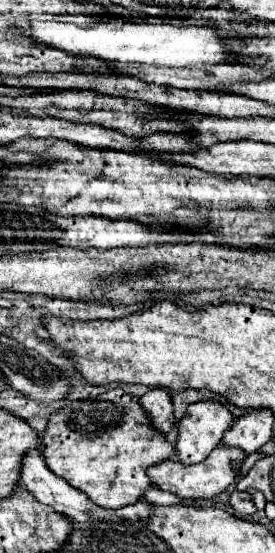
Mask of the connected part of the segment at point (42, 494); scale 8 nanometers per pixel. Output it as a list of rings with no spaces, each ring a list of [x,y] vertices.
[[[37,447],[29,449],[27,457],[21,461],[21,481],[23,481],[25,489],[31,491],[33,495],[37,495],[37,499],[41,503],[53,507],[57,513],[65,515],[73,523],[83,523],[83,521],[113,521],[115,523],[115,521],[127,521],[127,519],[147,519],[149,513],[153,511],[153,505],[147,503],[147,501],[139,501],[139,503],[133,503],[133,505],[127,505],[127,507],[121,507],[121,509],[97,507],[93,501],[87,499],[85,493],[73,489],[67,481],[61,481],[57,475],[53,475],[49,471],[49,467],[45,465],[45,459],[41,457]]]

